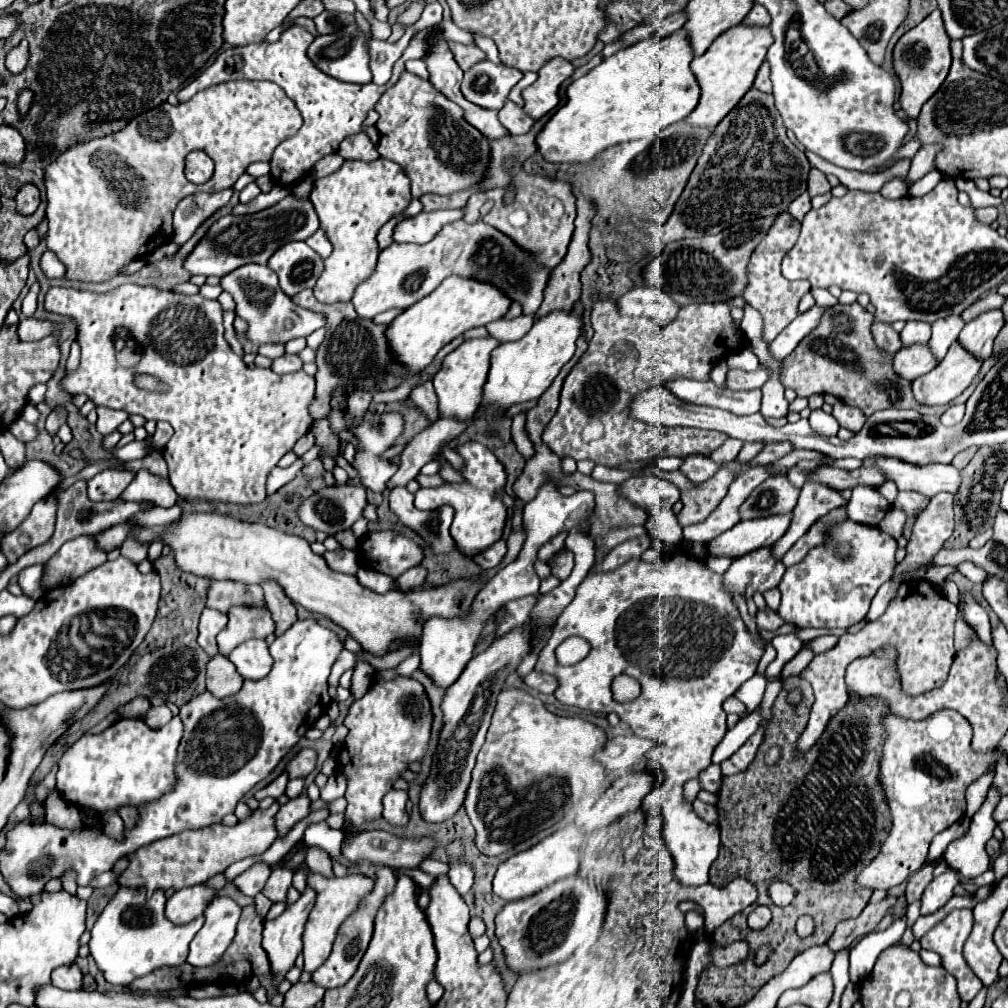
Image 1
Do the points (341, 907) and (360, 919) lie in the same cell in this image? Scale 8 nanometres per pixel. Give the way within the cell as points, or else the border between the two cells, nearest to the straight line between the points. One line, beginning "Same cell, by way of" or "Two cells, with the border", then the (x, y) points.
Two cells, with the border (325, 962), (331, 953), (337, 930), (358, 908), (360, 901), (366, 896), (366, 893), (369, 893), (374, 888), (374, 880), (372, 878), (356, 873)

